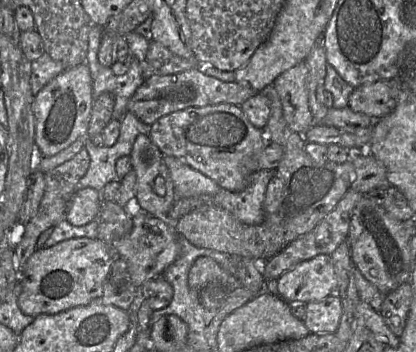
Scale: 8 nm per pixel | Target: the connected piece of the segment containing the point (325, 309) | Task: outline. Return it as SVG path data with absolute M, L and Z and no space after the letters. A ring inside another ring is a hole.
M337 294L306 304L303 323L311 333L331 334L339 327L342 302Z

